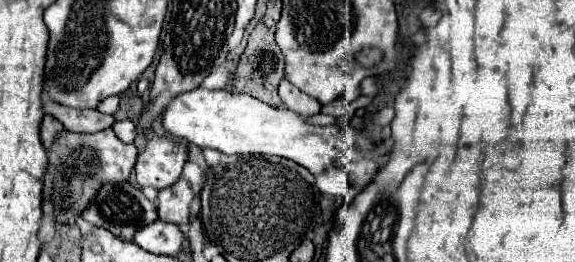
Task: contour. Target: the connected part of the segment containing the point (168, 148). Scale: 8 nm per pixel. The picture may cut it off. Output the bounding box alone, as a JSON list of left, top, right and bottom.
[134,137,188,187]

